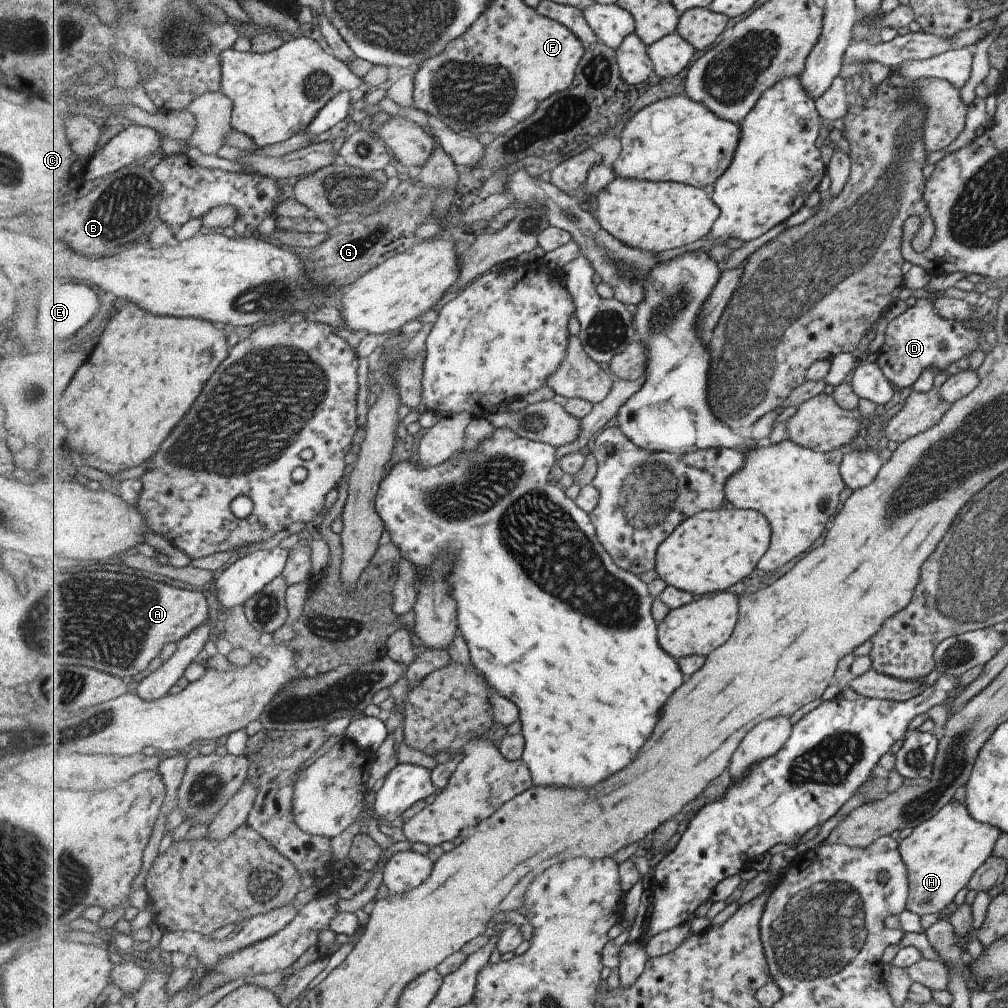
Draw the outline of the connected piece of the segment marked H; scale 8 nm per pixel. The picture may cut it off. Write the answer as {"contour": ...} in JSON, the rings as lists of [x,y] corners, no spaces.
{"contour":[[[949,802],[928,820],[900,840],[898,852],[905,864],[908,881],[906,911],[916,916],[943,912],[959,890],[967,885],[973,872],[990,856],[1000,831],[976,822],[961,802]]]}

